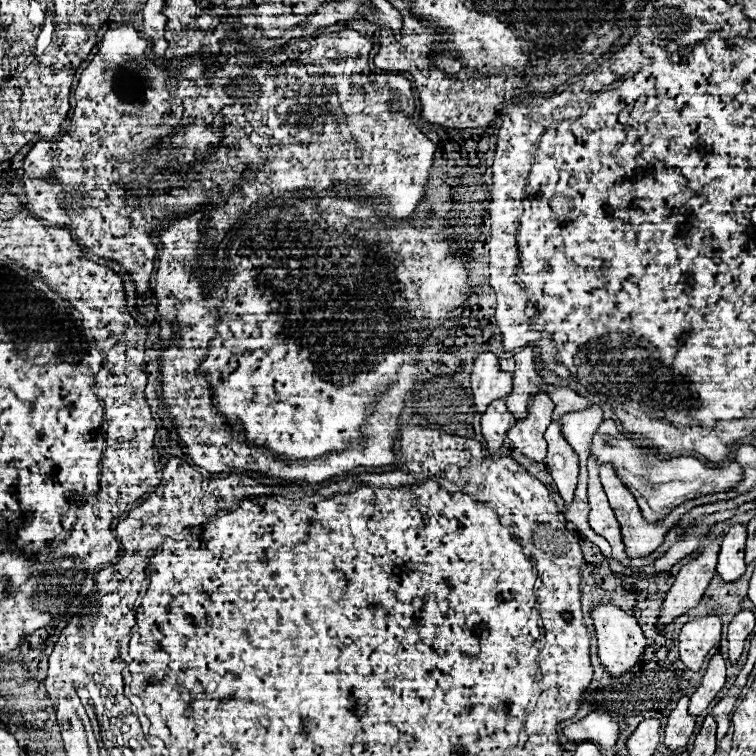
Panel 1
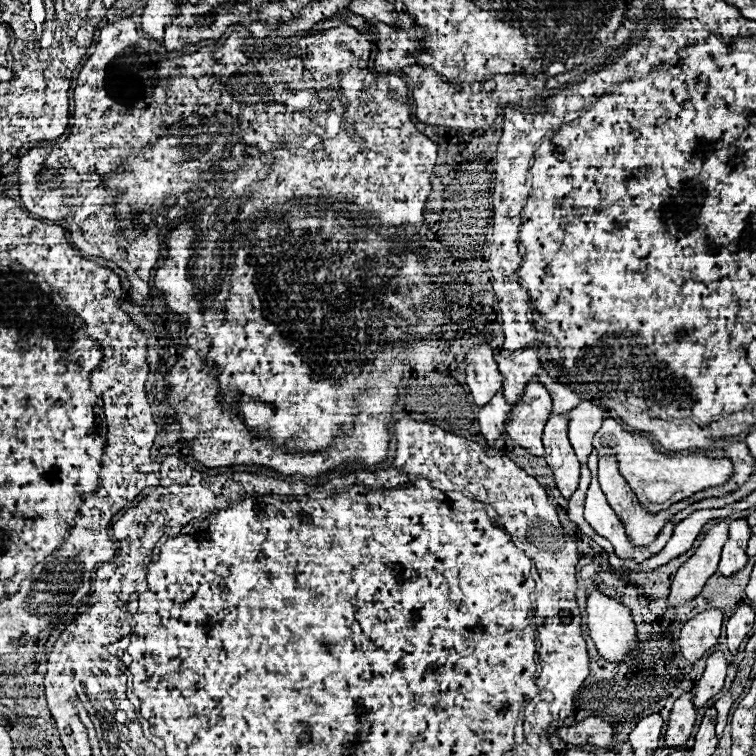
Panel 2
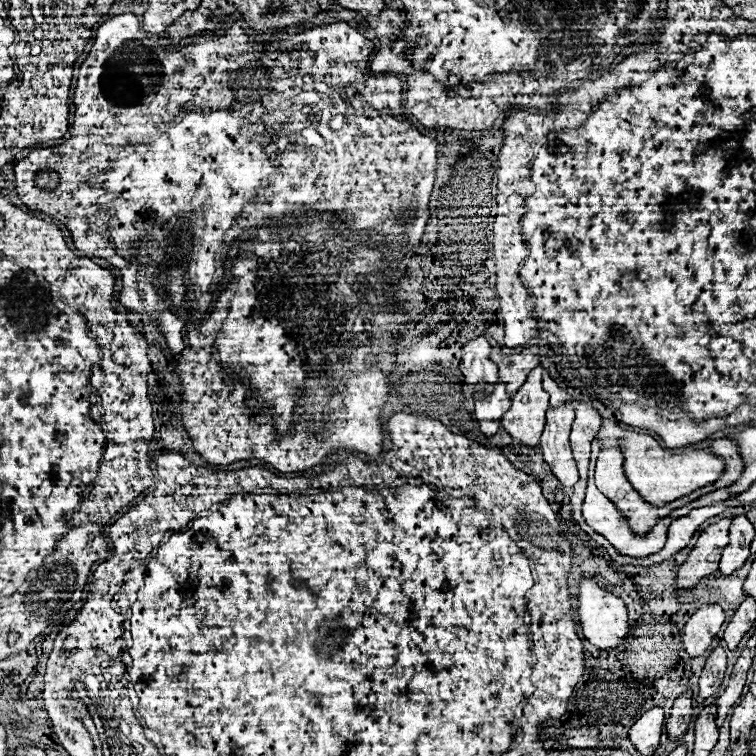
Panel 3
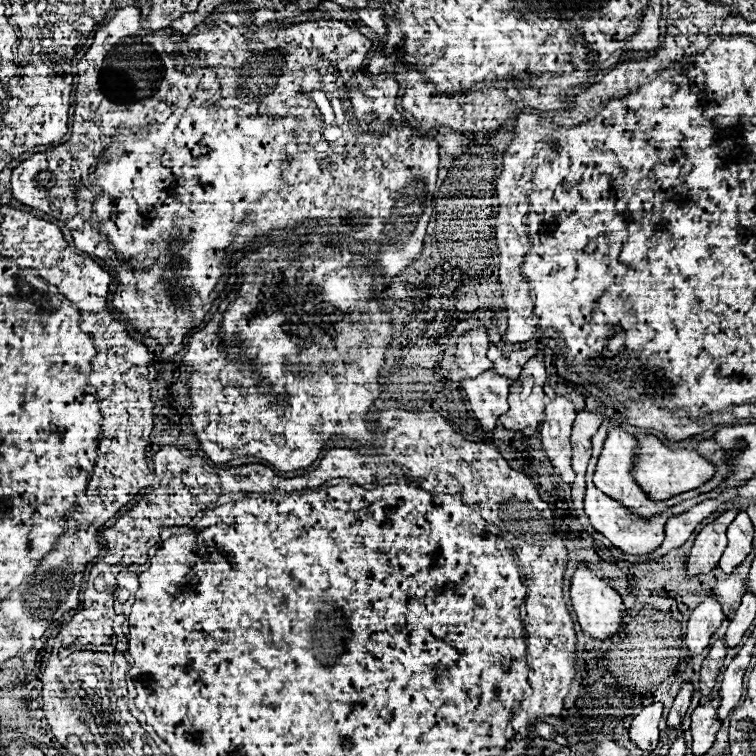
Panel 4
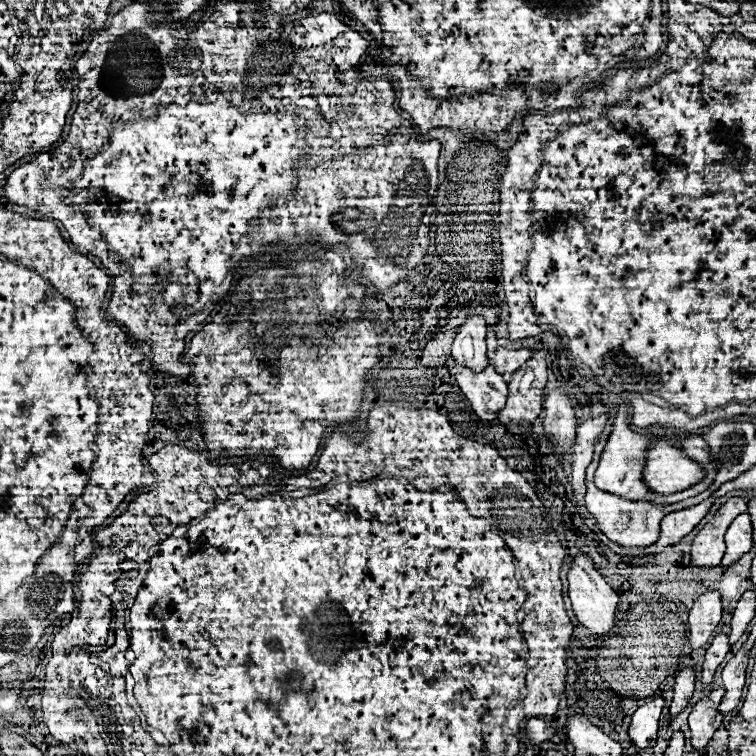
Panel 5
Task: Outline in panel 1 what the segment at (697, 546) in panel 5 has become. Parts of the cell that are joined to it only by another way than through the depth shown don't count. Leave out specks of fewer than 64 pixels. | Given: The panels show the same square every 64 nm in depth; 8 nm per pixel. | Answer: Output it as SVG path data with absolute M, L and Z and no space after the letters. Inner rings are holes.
M716 536L698 558L690 560L684 564L676 576L676 582L666 594L666 600L662 604L662 614L658 618L658 626L670 624L674 618L686 614L690 608L694 608L708 582L716 574L716 564L718 564L718 552L720 552L720 542L722 536Z

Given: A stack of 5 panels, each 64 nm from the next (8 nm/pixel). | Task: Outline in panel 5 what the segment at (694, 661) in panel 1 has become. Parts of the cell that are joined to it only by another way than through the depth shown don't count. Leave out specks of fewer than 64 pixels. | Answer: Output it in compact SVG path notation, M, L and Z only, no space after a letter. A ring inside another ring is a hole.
M716 590L704 592L698 596L690 610L688 618L688 628L690 628L690 644L692 648L702 648L712 632L716 630L718 622L722 618L722 604L720 604L720 594Z

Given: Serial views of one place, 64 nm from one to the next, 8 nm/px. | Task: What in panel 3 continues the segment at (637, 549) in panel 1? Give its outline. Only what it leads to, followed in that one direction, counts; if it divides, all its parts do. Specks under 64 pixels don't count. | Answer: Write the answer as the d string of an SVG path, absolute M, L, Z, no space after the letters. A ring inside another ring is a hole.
M610 446L610 448L602 448L598 454L598 462L596 462L596 472L594 472L594 482L598 486L598 490L608 496L620 510L622 514L630 520L630 528L634 528L636 532L648 532L658 520L660 516L668 516L674 508L680 508L678 504L664 504L664 506L652 506L648 504L636 490L634 486L628 482L626 474L624 474L624 452L620 446Z

